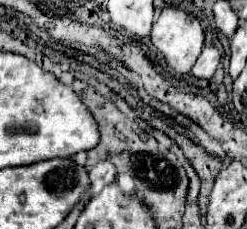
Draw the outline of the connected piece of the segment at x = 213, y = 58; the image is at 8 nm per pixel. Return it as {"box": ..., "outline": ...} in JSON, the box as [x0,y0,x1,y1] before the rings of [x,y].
{"box":[190,47,220,79],"outline":[[[204,47],[190,75],[196,79],[210,79],[218,65],[220,65],[220,51],[216,47]]]}

